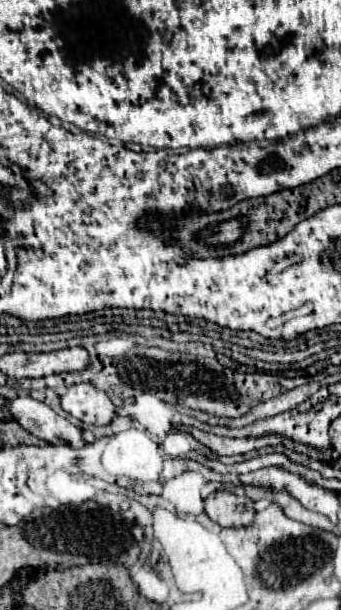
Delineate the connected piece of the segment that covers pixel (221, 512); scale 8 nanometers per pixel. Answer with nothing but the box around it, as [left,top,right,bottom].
[205,490,255,526]

